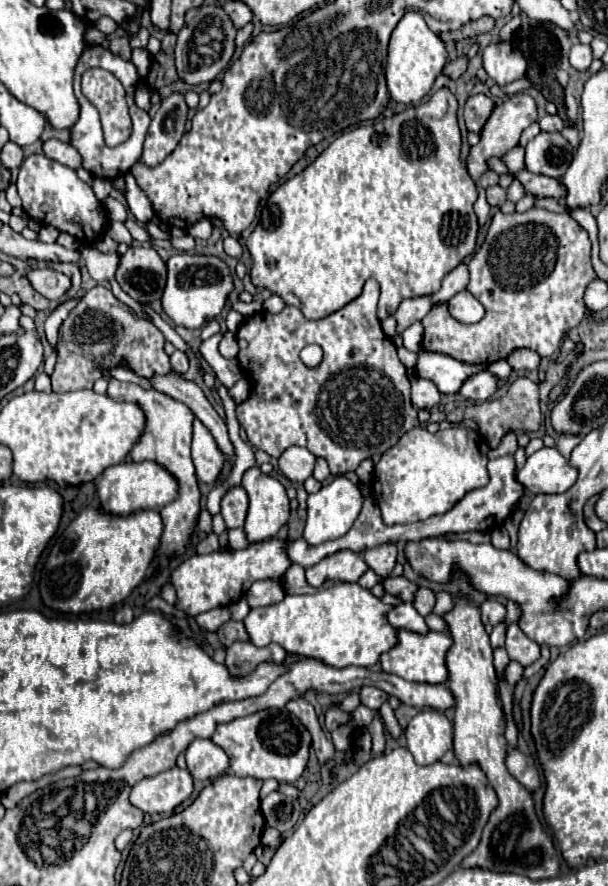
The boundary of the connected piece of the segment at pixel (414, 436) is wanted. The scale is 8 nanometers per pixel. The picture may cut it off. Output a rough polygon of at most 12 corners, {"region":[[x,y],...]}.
{"region":[[416,426],[374,466],[384,524],[486,486],[478,432]]}

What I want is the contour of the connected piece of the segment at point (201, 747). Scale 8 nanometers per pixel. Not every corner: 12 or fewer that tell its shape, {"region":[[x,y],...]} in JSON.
{"region":[[192,740],[186,764],[194,780],[228,770],[228,754],[212,740]]}

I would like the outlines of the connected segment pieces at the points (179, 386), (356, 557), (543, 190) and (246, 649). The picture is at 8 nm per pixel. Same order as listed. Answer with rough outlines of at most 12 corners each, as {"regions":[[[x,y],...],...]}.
{"regions":[[[170,372],[152,386],[186,404],[212,432],[218,448],[232,454],[224,420],[194,382]],[[342,550],[306,568],[308,586],[356,582],[368,570],[362,554]],[[530,170],[516,172],[530,194],[562,198],[562,184]],[[234,642],[226,668],[234,678],[248,676],[258,664],[284,662],[278,644],[256,648]]]}

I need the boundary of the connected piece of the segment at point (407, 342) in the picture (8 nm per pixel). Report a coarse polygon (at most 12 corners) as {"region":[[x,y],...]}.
{"region":[[416,322],[402,332],[404,348],[420,350],[422,324]]}

